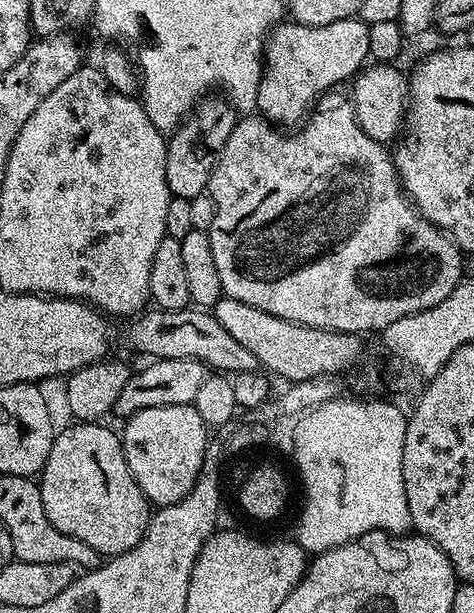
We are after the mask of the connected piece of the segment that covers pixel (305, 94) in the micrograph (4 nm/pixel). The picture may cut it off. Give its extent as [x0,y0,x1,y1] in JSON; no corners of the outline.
[257,16,370,120]

